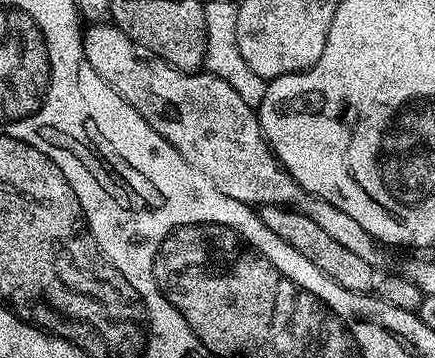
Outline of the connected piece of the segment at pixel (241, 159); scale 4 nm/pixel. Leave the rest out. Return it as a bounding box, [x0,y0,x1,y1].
[82,25,379,263]

